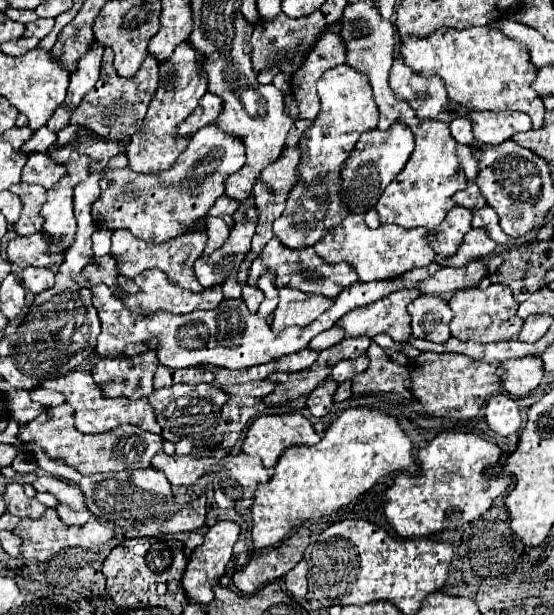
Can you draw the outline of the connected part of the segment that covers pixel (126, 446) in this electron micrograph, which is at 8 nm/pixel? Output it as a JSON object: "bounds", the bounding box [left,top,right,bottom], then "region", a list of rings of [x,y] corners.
{"bounds":[18,403,162,475],"region":[[[64,403],[60,407],[48,409],[40,413],[34,421],[24,425],[18,439],[22,443],[40,445],[50,459],[58,459],[68,467],[74,467],[82,475],[92,473],[118,473],[118,471],[136,471],[150,467],[150,457],[162,451],[162,437],[150,431],[142,431],[132,425],[122,425],[118,429],[100,433],[100,435],[84,435],[74,429],[72,409]]]}

